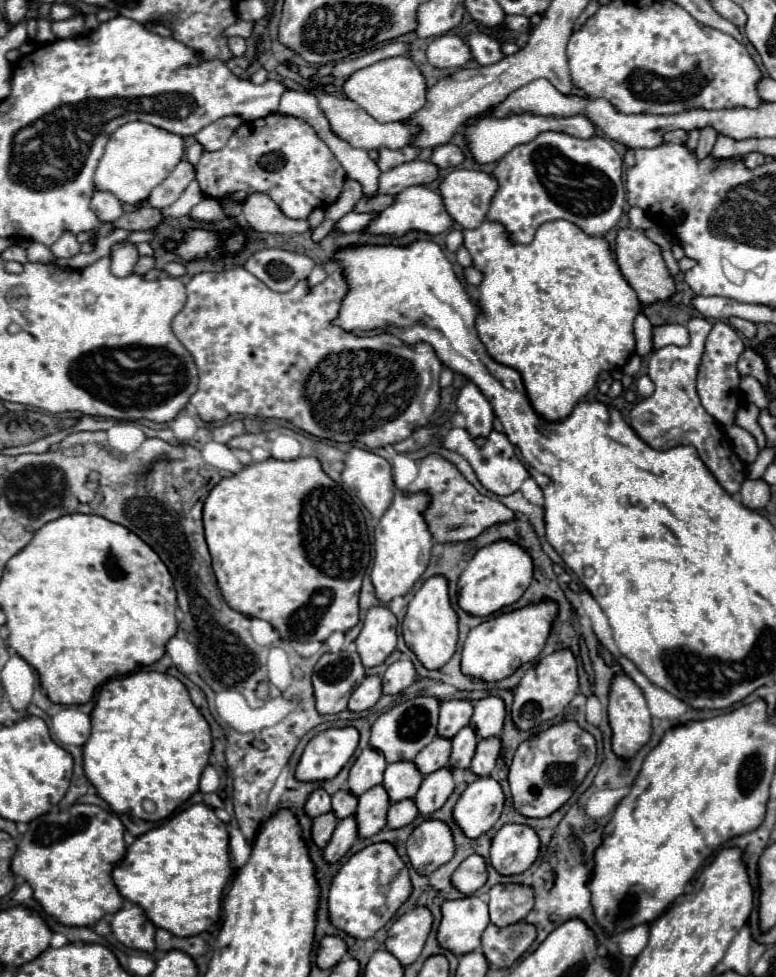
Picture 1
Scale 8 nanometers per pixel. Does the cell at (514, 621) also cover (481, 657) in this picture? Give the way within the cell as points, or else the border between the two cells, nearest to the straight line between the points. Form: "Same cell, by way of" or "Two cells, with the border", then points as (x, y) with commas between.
Same cell, by way of (486, 649), (482, 657)

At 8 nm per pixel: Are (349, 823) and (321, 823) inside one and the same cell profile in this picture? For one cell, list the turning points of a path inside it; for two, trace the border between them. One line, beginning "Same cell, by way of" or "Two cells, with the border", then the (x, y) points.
Two cells, with the border (322, 849), (325, 849), (327, 842), (329, 842), (329, 840), (331, 839), (331, 836), (333, 835), (335, 828), (337, 827), (338, 821)

